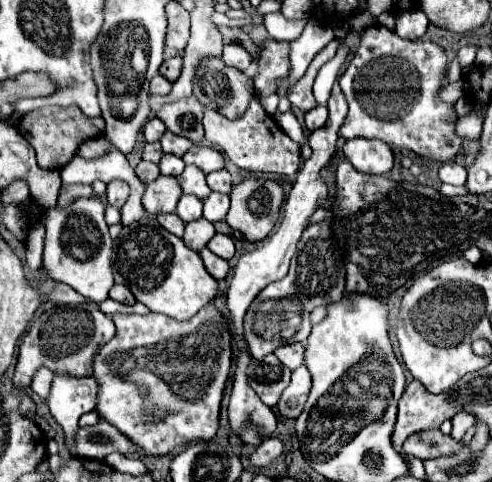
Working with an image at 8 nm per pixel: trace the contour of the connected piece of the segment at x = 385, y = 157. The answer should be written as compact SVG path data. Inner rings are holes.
M367 138L347 140L343 154L363 174L387 174L395 164L395 154L385 142L371 142Z

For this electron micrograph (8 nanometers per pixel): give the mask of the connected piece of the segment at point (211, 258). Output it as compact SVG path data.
M203 248L199 252L199 256L203 258L203 264L205 264L205 268L209 270L211 276L215 276L217 280L223 280L227 276L227 272L229 272L229 262L227 260L215 256L209 248Z

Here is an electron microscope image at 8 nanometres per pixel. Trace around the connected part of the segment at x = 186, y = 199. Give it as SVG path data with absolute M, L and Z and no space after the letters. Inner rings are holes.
M181 196L179 204L177 204L177 216L183 220L183 222L191 222L191 220L197 220L203 216L203 202L195 196Z

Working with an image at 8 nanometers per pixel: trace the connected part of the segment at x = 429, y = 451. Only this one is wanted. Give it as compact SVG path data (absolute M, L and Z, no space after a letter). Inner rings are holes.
M421 430L417 434L411 434L403 444L403 452L407 456L415 456L421 460L455 454L455 450L459 448L461 444L457 444L451 436L443 434L441 430Z

